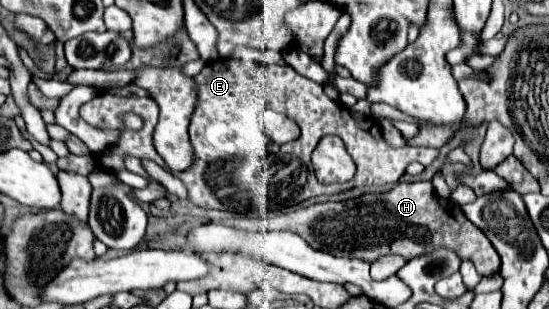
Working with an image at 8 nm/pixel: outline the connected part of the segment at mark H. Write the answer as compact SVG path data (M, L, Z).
M402 182L384 194L366 194L346 202L324 202L300 208L278 218L258 222L260 230L290 230L300 234L312 248L330 252L342 258L358 258L374 262L388 254L400 254L410 260L430 254L438 248L456 252L462 260L474 262L480 276L500 272L500 256L484 236L448 198L440 198L430 182Z

